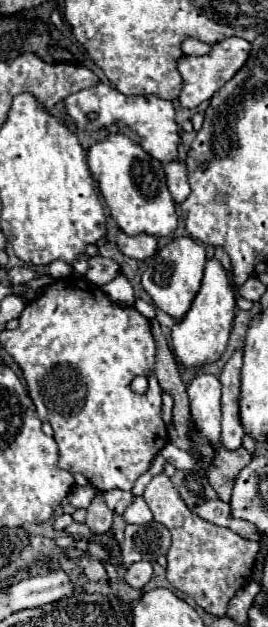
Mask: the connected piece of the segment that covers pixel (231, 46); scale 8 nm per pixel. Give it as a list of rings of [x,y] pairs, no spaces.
[[[227,38],[219,44],[215,44],[211,54],[207,54],[207,56],[199,56],[199,58],[185,56],[185,58],[181,58],[179,60],[179,72],[183,76],[183,90],[181,90],[181,96],[179,96],[181,106],[197,108],[203,100],[209,100],[243,66],[243,62],[249,56],[249,50],[251,50],[251,44],[247,40]]]

